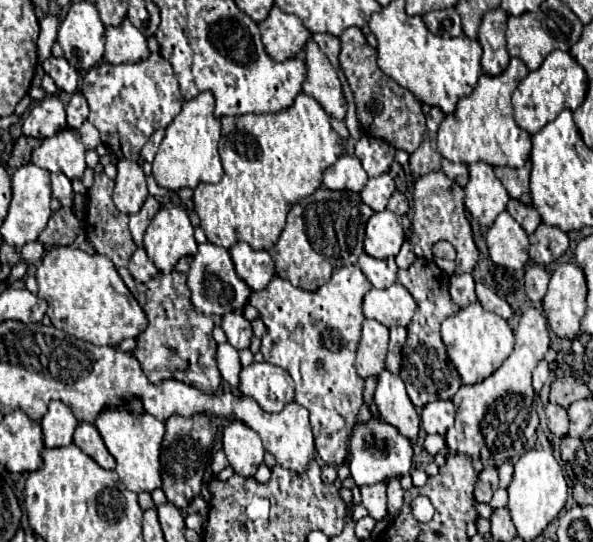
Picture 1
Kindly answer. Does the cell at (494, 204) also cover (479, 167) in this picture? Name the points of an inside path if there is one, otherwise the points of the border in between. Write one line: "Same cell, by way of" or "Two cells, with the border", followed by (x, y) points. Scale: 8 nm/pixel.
Same cell, by way of (492, 205)

